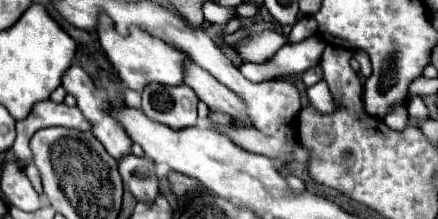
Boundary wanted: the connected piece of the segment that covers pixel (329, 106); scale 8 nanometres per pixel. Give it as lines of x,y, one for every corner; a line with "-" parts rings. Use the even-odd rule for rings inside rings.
323,80
317,82
315,86
311,86
307,90
307,96
309,96
309,104
321,114
331,114
337,110
337,104
335,104
335,100
333,100
333,96

